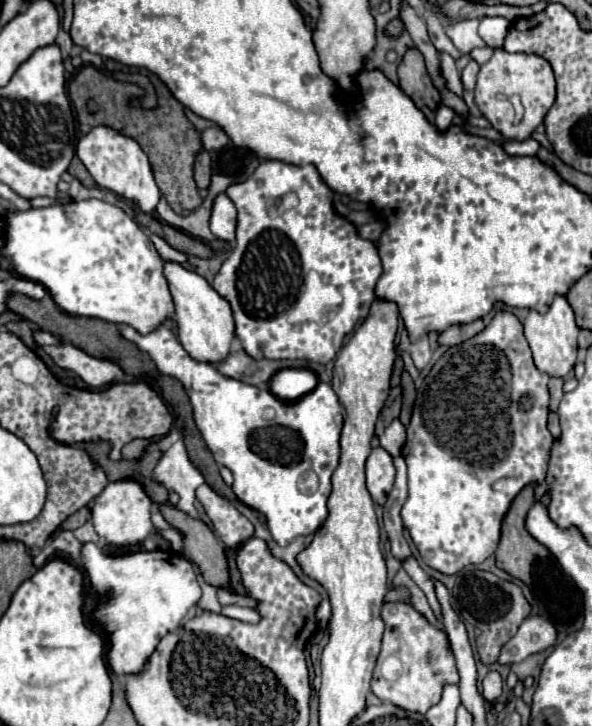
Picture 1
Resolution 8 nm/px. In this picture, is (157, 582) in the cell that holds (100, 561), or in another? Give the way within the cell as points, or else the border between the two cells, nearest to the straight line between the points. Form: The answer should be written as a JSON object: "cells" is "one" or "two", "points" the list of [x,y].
{"cells":"one","points":[[120,581]]}

